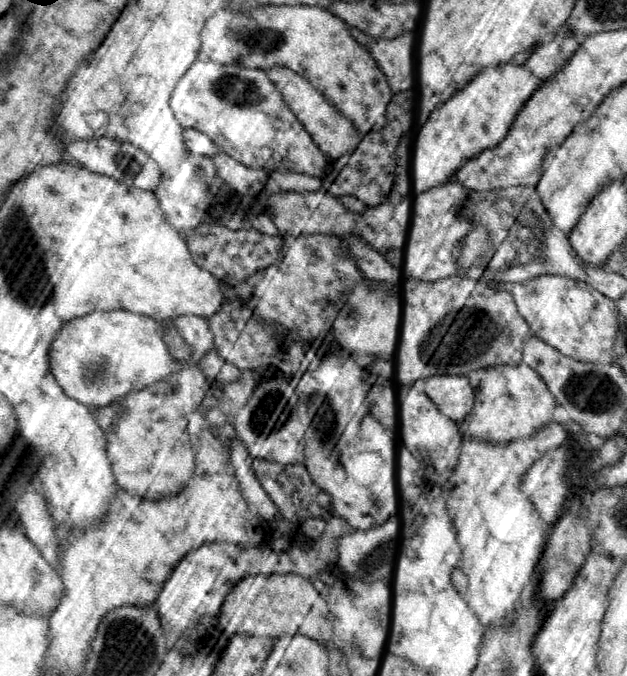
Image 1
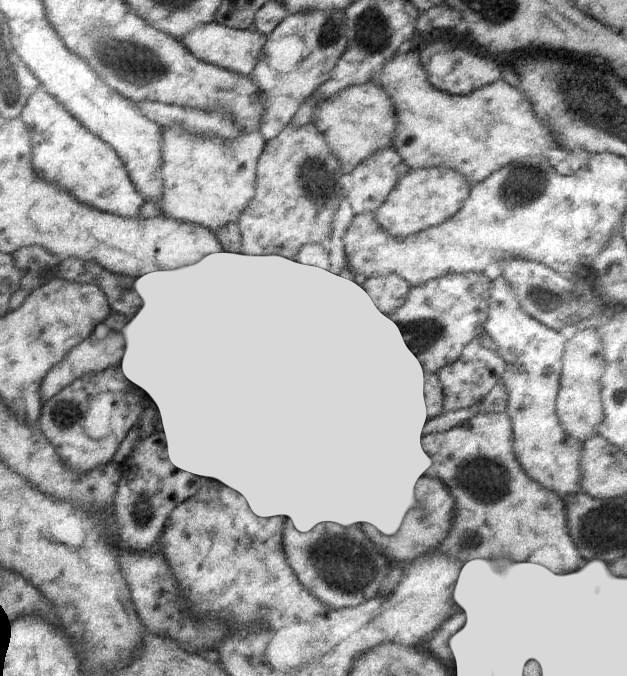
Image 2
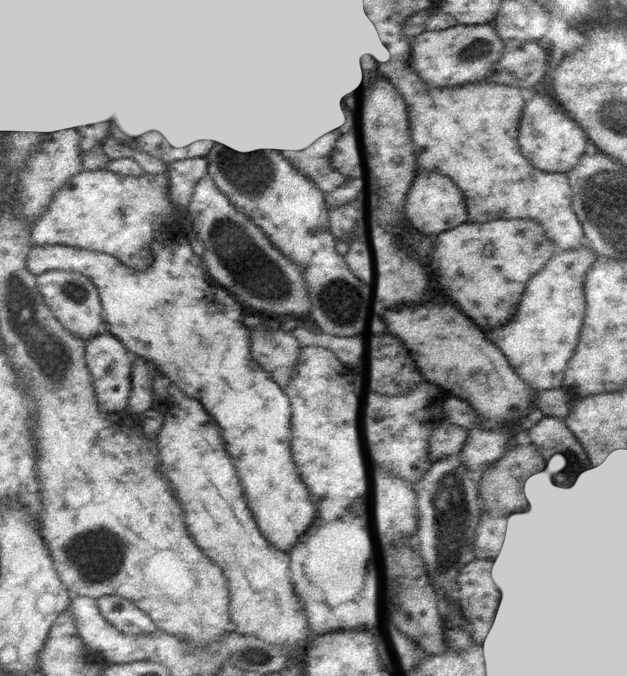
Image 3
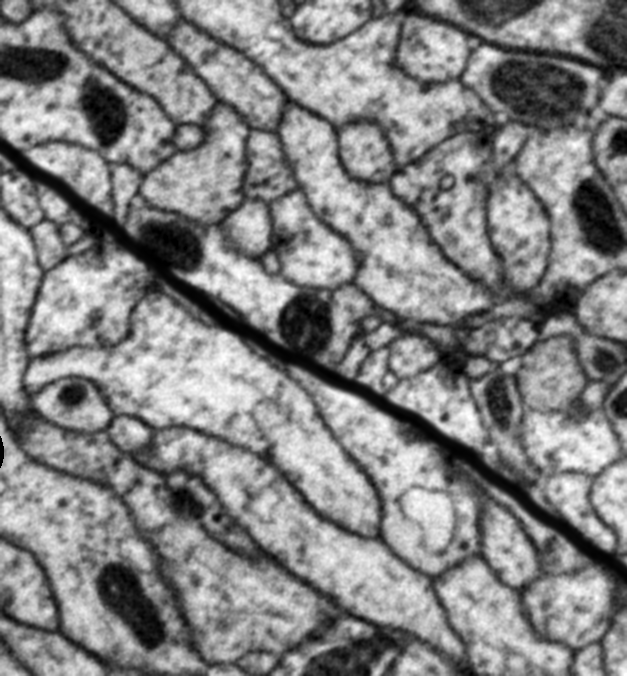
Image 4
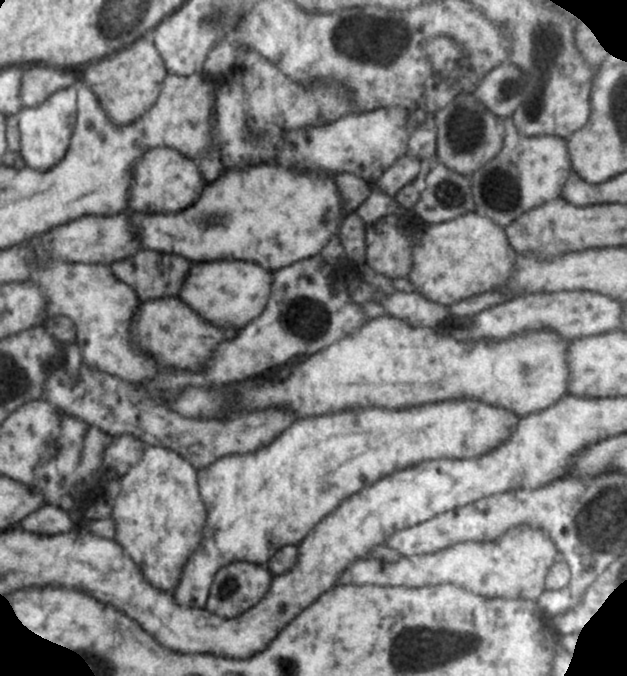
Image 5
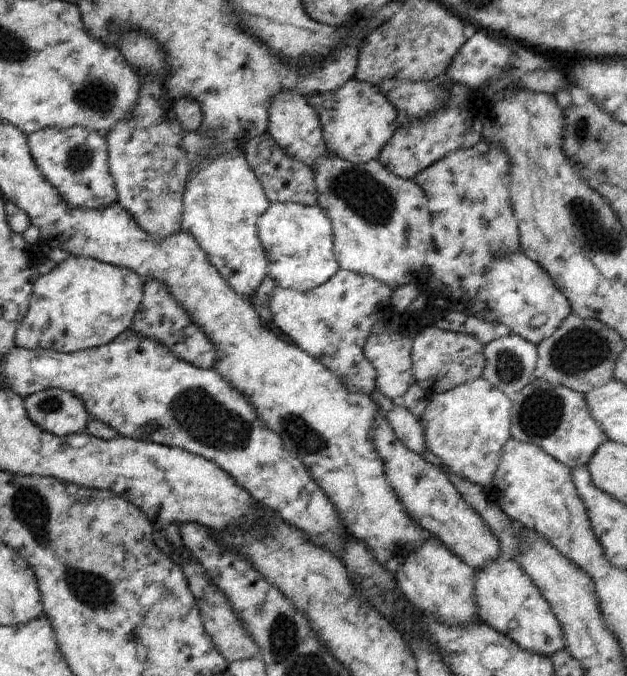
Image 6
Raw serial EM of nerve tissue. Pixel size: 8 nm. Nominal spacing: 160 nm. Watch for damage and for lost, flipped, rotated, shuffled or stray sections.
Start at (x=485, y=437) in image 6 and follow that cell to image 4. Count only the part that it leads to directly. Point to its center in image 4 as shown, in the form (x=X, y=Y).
(x=433, y=412)

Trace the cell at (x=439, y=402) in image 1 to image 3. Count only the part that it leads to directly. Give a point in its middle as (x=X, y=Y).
(x=434, y=206)

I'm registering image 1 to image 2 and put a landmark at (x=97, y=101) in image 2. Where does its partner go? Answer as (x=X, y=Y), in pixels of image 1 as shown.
(x=540, y=123)

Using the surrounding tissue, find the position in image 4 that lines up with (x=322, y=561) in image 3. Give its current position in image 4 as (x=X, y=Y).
(x=418, y=526)

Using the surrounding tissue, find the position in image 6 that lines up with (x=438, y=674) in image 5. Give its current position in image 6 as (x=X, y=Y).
(x=101, y=626)

